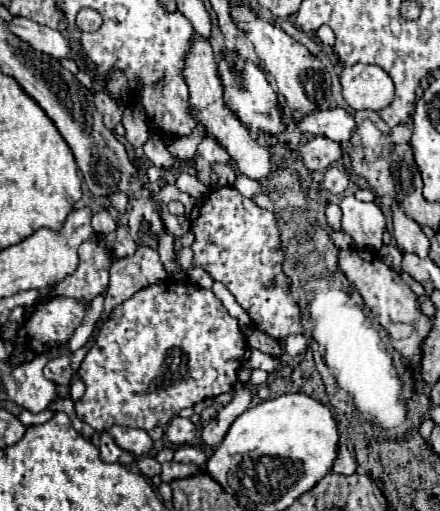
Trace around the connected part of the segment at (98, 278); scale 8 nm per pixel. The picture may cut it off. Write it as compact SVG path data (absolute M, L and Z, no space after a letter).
M86 241L78 249L78 269L60 281L48 297L64 295L82 301L92 301L108 287L108 269L112 265L110 253L98 245L98 241Z

